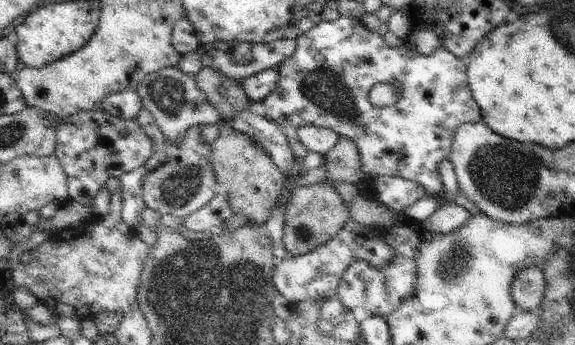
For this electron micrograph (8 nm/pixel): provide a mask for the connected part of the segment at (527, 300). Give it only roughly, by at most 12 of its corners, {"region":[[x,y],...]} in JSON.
{"region":[[518,271],[510,287],[522,312],[540,310],[545,295],[543,271]]}

